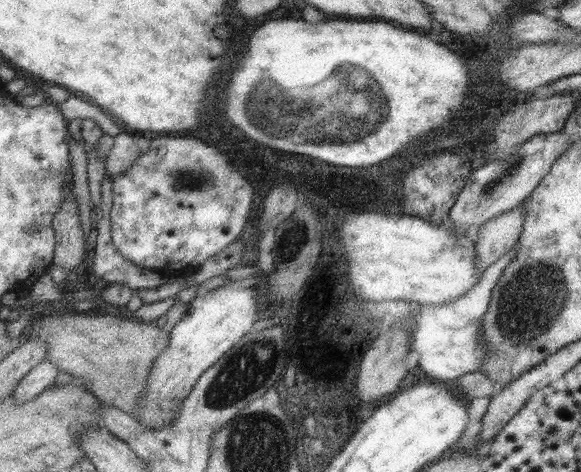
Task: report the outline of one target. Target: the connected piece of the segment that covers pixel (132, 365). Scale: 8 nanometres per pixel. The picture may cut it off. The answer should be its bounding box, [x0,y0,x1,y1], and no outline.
[26,312,170,416]

